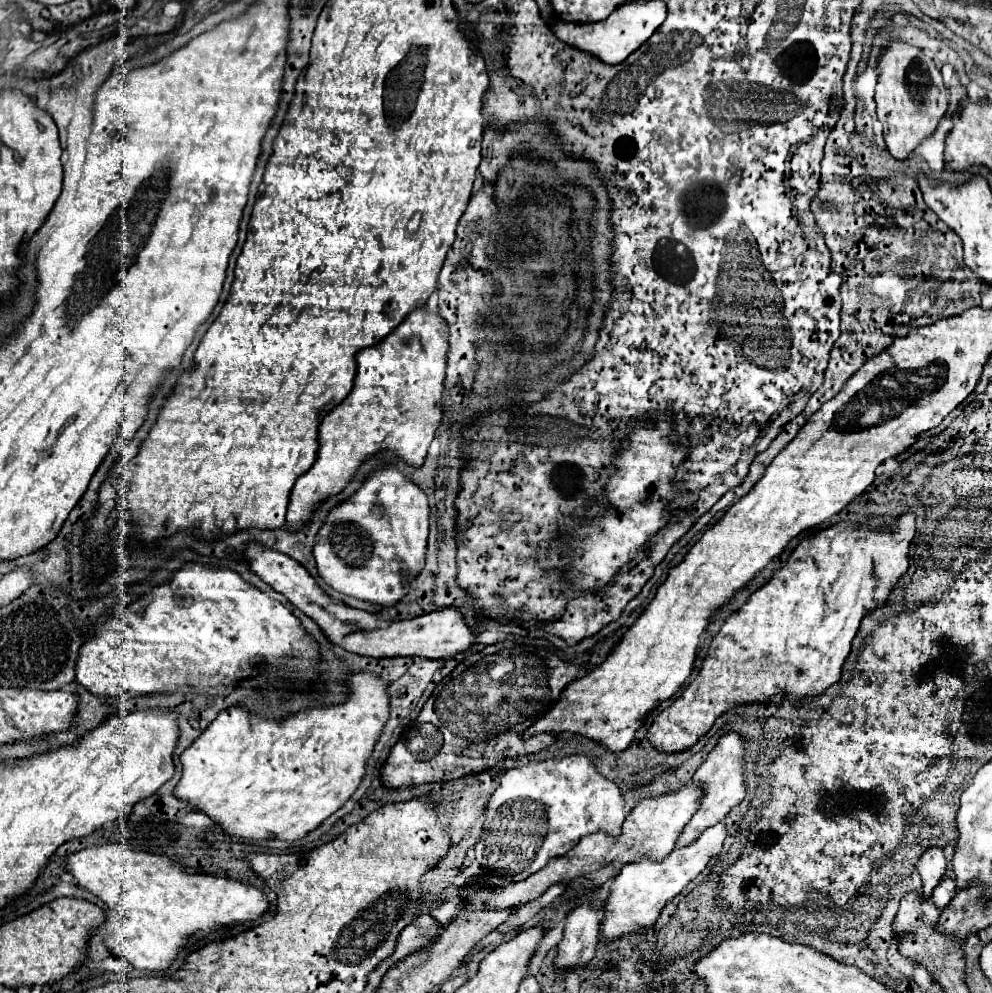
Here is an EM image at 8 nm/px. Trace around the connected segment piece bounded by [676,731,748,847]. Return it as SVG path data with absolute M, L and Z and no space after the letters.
M728 731L724 733L716 747L708 753L706 761L698 767L698 771L694 773L694 779L698 783L704 783L706 787L706 795L704 795L704 803L700 805L700 811L696 811L696 815L692 815L690 823L684 827L680 839L676 841L676 847L688 845L692 841L698 839L698 835L708 829L712 823L718 823L720 819L724 819L732 807L736 807L738 803L742 803L742 799L746 797L746 781L744 781L744 757L746 757L746 739L736 733L736 731Z

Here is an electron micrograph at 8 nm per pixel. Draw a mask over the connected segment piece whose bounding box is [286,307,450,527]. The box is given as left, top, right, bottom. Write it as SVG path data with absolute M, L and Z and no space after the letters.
M420 307L412 311L388 337L384 337L380 343L366 347L356 353L356 379L350 395L332 409L320 423L318 429L318 455L314 465L298 477L292 495L290 505L286 513L288 527L300 527L308 515L312 515L312 507L320 503L320 499L326 499L330 495L340 493L350 477L356 473L360 463L378 453L380 449L392 449L402 459L406 459L410 465L422 465L426 451L434 439L434 433L442 421L442 391L444 391L444 379L446 379L446 367L448 367L448 323L438 313L428 313L426 307Z

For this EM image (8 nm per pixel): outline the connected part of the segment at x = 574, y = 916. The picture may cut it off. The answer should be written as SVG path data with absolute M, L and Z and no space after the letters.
M582 903L566 915L564 937L556 955L556 965L560 969L584 965L594 957L600 939L600 919L602 911L592 909L590 903Z

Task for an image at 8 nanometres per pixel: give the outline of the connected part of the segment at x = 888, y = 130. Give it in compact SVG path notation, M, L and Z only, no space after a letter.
M890 41L882 47L878 55L878 83L876 83L876 113L884 125L884 141L892 157L906 159L918 143L930 135L938 121L948 109L948 99L944 97L944 83L940 69L932 59L924 55L922 49L912 47L904 41Z

